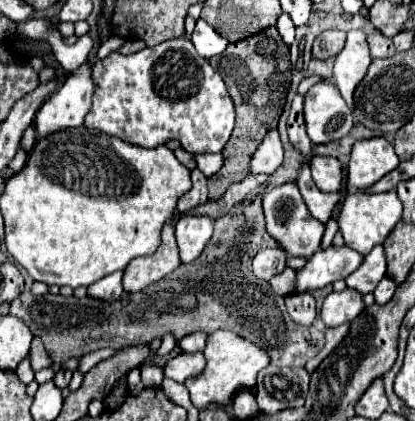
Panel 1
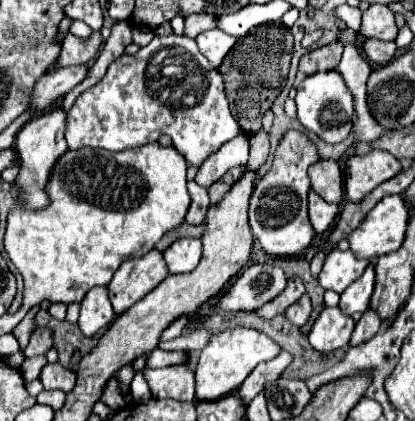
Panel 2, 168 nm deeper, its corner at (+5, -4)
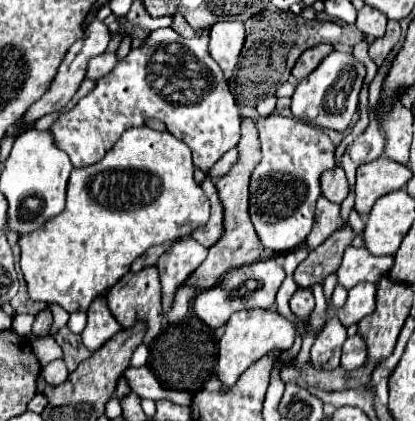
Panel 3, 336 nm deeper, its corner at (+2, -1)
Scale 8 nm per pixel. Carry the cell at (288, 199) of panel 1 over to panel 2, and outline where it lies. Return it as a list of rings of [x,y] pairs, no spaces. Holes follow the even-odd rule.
[[[287,130],[275,150],[271,170],[255,180],[249,206],[249,226],[263,252],[269,256],[297,256],[309,248],[315,232],[307,218],[307,194],[311,190],[307,168],[317,160],[321,160],[317,144],[299,130]]]

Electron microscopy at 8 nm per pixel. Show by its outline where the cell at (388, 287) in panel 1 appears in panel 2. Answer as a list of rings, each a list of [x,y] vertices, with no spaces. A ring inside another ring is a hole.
[[[365,312],[361,316],[361,320],[357,322],[353,334],[351,334],[351,340],[349,340],[349,346],[359,346],[367,340],[371,340],[381,328],[381,320],[377,320],[377,316],[373,316],[373,312]]]

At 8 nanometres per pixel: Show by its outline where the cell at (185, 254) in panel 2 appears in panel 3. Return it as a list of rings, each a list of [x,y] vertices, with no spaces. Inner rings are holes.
[[[184,237],[158,259],[164,313],[168,313],[178,285],[182,285],[188,279],[188,275],[196,271],[196,267],[206,259],[206,253],[208,249],[196,243],[196,239]]]

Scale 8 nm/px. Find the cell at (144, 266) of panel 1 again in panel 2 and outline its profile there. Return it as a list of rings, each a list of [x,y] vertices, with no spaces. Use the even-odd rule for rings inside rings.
[[[157,250],[121,264],[107,286],[115,314],[123,314],[125,308],[131,308],[135,302],[147,296],[165,280],[167,274],[163,254]]]

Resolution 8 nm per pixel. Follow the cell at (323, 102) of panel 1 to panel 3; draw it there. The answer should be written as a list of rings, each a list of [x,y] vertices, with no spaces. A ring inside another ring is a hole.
[[[340,51],[330,53],[318,65],[318,69],[312,71],[312,75],[308,75],[298,83],[290,105],[294,117],[324,129],[346,131],[352,121],[352,115],[358,109],[358,95],[364,83],[364,75],[366,75],[366,69],[358,59],[354,59],[354,55],[346,55]]]

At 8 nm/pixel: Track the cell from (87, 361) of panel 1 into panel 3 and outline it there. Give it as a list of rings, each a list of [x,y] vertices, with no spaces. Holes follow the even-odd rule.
[[[56,359],[56,361],[48,363],[48,365],[44,365],[40,373],[46,379],[46,383],[52,385],[52,387],[56,387],[56,385],[60,385],[60,383],[64,383],[68,379],[68,369],[66,369],[66,363],[62,359]]]

